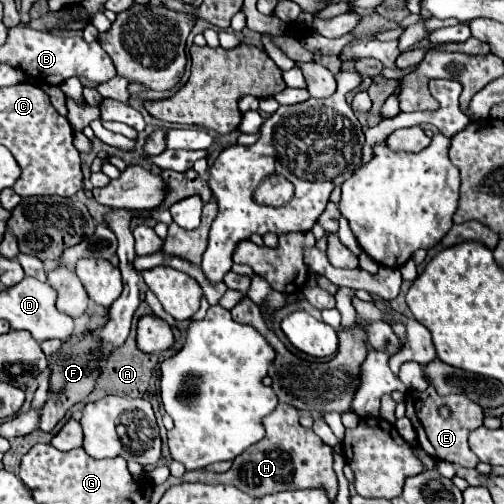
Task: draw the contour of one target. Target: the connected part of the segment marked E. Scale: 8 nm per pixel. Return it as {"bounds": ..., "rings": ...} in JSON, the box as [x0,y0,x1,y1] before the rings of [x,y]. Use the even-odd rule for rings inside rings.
{"bounds":[406,385,484,467],"rings":[[[428,385],[426,391],[408,391],[406,395],[406,417],[414,421],[416,433],[418,433],[418,443],[424,447],[424,451],[442,461],[450,461],[462,467],[476,467],[480,459],[472,453],[468,447],[468,433],[474,431],[484,423],[484,409],[476,405],[468,397],[460,395],[448,395],[440,397],[432,385]],[[440,407],[448,407],[450,417],[440,415]]]}

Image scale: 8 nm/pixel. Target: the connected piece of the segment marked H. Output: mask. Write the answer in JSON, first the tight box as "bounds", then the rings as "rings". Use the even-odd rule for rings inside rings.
{"bounds":[182,403,338,501],"rings":[[[280,403],[274,409],[274,413],[264,417],[262,425],[266,429],[266,437],[256,445],[252,445],[250,449],[246,449],[244,453],[240,453],[234,459],[230,471],[226,473],[212,473],[208,469],[186,471],[182,475],[182,481],[200,481],[210,485],[228,483],[228,485],[236,485],[238,489],[242,489],[252,497],[262,497],[286,489],[306,489],[306,487],[326,489],[328,497],[334,501],[338,493],[338,479],[332,469],[334,463],[332,449],[324,445],[322,439],[312,429],[304,429],[298,423],[298,411],[290,405]]]}

